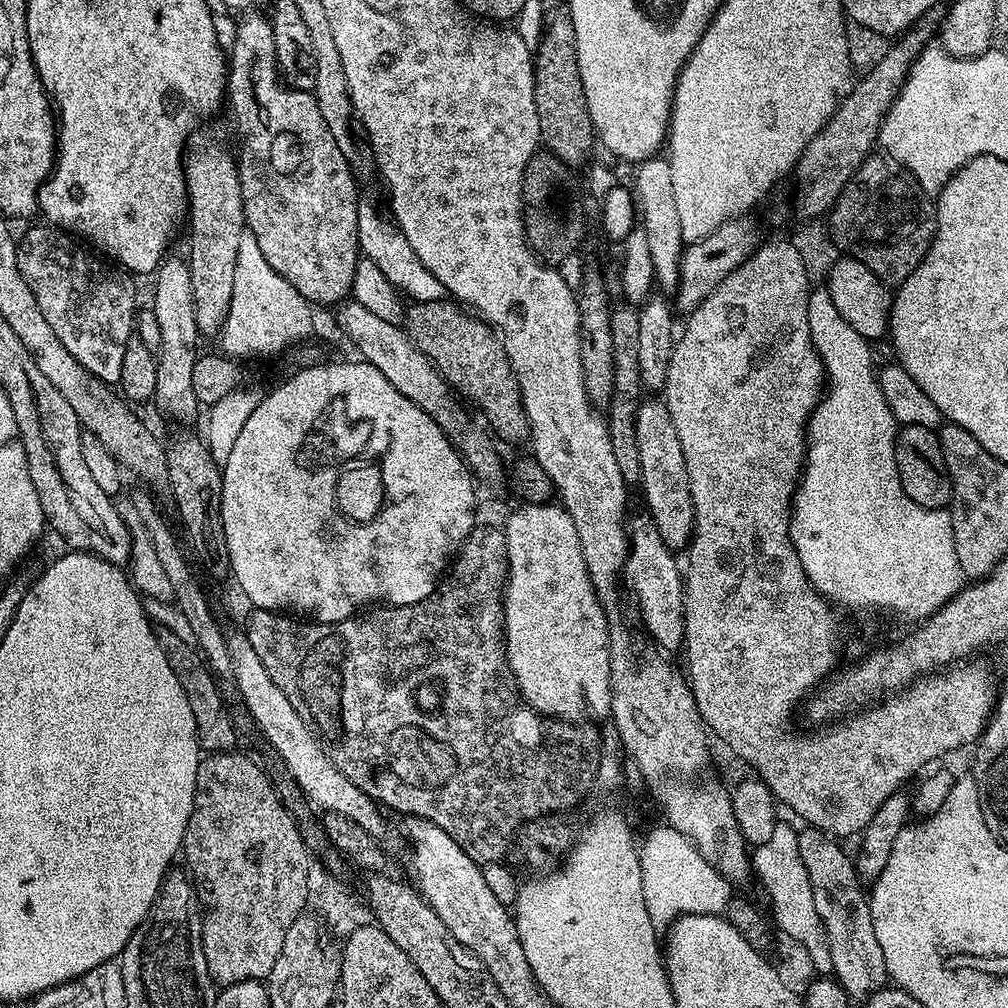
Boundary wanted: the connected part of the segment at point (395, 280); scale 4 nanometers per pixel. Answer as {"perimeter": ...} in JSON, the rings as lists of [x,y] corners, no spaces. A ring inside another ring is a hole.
{"perimeter":[[[360,202],[357,203],[356,209],[358,210],[361,253],[382,270],[397,291],[412,302],[445,299],[446,293],[442,282],[438,282],[438,278],[434,278],[434,274],[430,274],[430,270],[422,266],[418,254],[414,254],[410,242],[406,242],[406,238],[400,233],[395,223],[392,223],[387,215],[379,216],[372,204]]]}

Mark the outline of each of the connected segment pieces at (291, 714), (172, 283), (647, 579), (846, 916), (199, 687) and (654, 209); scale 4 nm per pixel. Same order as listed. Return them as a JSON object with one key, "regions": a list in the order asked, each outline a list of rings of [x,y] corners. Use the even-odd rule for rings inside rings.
{"regions":[[[[240,631],[233,635],[231,633],[227,639],[227,649],[230,650],[230,660],[234,666],[232,682],[236,684],[249,714],[269,744],[278,752],[297,786],[314,805],[320,807],[321,811],[345,814],[348,818],[353,818],[354,822],[358,822],[370,835],[384,837],[385,813],[379,804],[334,765],[316,733],[302,720],[299,708],[290,705],[285,692],[278,689],[270,674],[266,673],[266,668],[254,646],[250,645],[248,636]]],[[[169,255],[161,260],[159,268],[154,273],[156,279],[156,289],[152,292],[152,303],[150,309],[158,320],[158,327],[161,330],[161,344],[158,349],[158,386],[154,397],[154,404],[157,404],[166,415],[172,420],[177,420],[177,425],[192,426],[196,420],[196,415],[201,415],[202,406],[194,394],[194,362],[198,355],[196,343],[202,340],[198,330],[198,322],[194,314],[194,285],[190,282],[190,270],[187,259]]],[[[647,514],[631,517],[628,534],[628,557],[624,563],[622,584],[636,599],[636,608],[640,611],[640,620],[646,631],[652,635],[651,643],[657,649],[676,648],[685,643],[684,638],[684,598],[686,580],[682,568],[676,565],[677,553],[666,546],[658,526],[654,526],[652,517]]],[[[811,826],[805,827],[798,835],[798,846],[800,847],[800,853],[802,854],[802,862],[806,866],[806,874],[810,874],[810,890],[814,890],[814,910],[818,910],[818,918],[822,927],[822,936],[826,941],[826,956],[832,959],[832,968],[834,971],[835,979],[840,981],[840,985],[848,991],[849,997],[867,998],[872,995],[873,992],[880,991],[881,988],[885,987],[889,983],[890,977],[886,970],[886,958],[882,958],[882,946],[878,946],[878,934],[876,933],[876,921],[872,919],[872,905],[869,897],[866,895],[865,885],[862,883],[860,875],[856,873],[856,866],[851,855],[848,856],[844,853],[844,848],[839,839],[833,838],[828,835],[827,832],[820,832],[816,828]]],[[[157,627],[156,637],[160,639],[160,645],[164,647],[164,653],[174,674],[178,674],[178,682],[182,682],[182,690],[186,690],[190,710],[194,710],[196,737],[200,739],[201,749],[208,754],[233,751],[237,747],[236,728],[232,725],[232,716],[228,713],[227,706],[224,705],[224,698],[220,694],[219,686],[216,685],[217,677],[205,664],[203,656],[187,639],[184,641],[178,633],[171,632],[168,628]]],[[[655,156],[641,161],[632,186],[637,207],[640,209],[642,227],[649,239],[650,256],[654,263],[657,287],[663,293],[675,293],[680,284],[680,268],[683,251],[686,247],[682,238],[682,221],[678,218],[678,205],[675,203],[674,182],[667,159]]]]}

